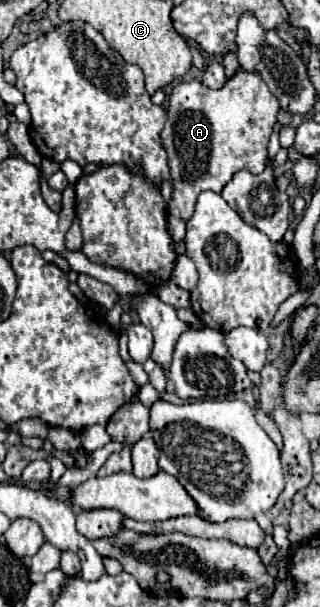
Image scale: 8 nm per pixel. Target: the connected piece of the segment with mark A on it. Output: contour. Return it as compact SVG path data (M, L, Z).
M240 68L234 76L226 78L224 86L218 90L212 90L198 80L174 86L168 98L166 124L160 134L172 176L172 200L168 212L188 220L202 190L220 194L236 172L264 172L268 160L266 146L278 112L280 104L268 90L260 72L246 72Z

